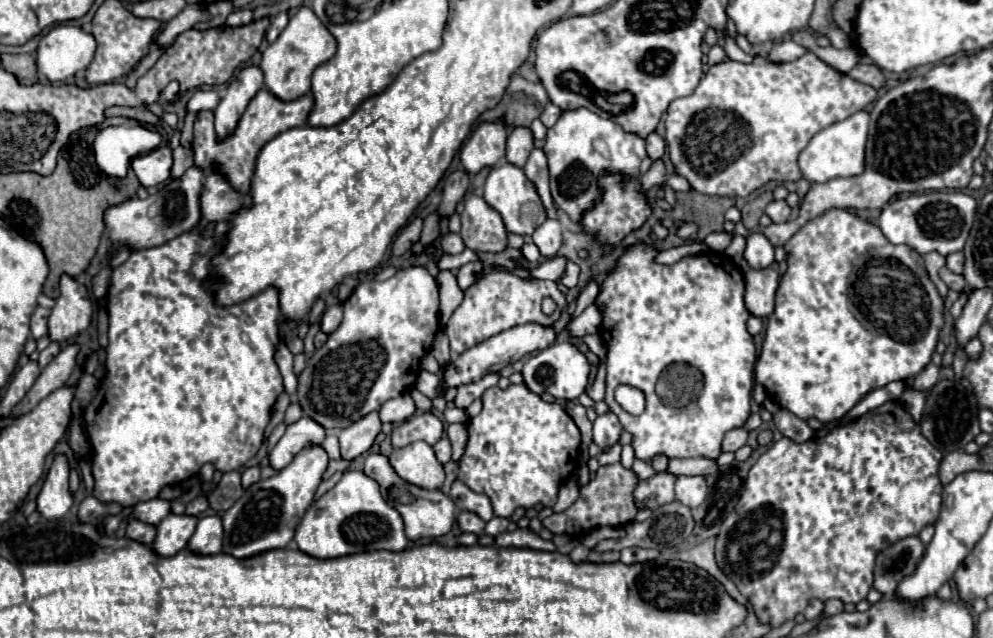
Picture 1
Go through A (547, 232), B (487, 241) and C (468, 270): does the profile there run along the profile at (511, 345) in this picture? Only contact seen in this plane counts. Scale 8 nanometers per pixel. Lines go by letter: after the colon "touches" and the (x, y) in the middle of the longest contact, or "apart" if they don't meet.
A: apart
B: apart
C: apart

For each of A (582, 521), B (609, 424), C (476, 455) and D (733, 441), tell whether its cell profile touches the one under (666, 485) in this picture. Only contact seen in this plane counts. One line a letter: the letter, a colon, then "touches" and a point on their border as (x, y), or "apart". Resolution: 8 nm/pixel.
A: touches (634, 496)
B: apart
C: apart
D: apart

